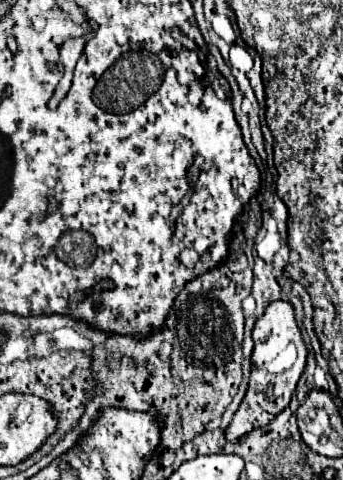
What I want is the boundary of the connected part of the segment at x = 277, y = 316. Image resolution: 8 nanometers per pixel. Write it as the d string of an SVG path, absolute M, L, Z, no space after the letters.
M274 301L268 305L266 313L256 321L252 329L252 339L254 353L248 391L224 433L226 441L234 441L252 429L266 427L282 409L286 409L306 365L306 345L302 341L300 329L296 327L294 307L288 301Z

